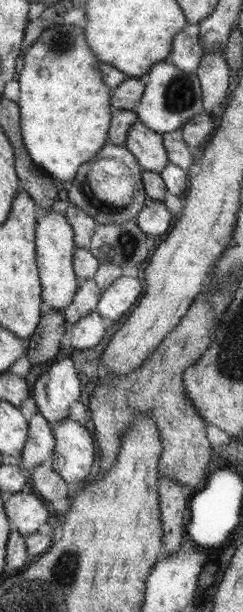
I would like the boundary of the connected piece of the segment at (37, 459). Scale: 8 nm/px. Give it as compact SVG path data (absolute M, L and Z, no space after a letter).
M40 413L28 419L28 439L21 451L22 467L45 464L52 458L55 437L51 423Z

